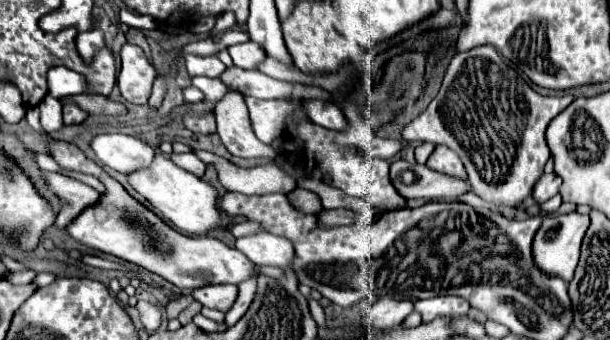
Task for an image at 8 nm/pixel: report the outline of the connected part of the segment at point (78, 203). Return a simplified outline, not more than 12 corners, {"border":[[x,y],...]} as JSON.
{"border":[[42,171],[62,199],[56,219],[66,229],[100,193],[76,179]]}

